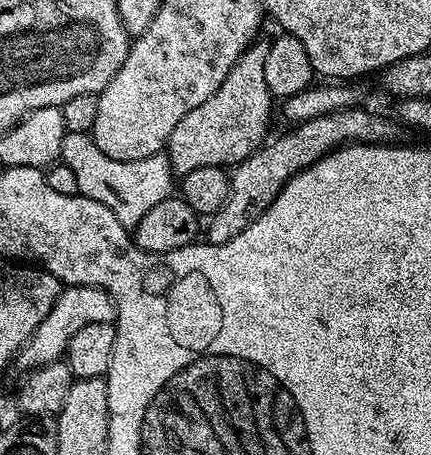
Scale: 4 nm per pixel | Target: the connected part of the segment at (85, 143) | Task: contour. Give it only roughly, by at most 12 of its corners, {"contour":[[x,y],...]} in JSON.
{"contour":[[67,132],[61,162],[134,230],[172,195],[160,154],[118,160],[86,132]]}

